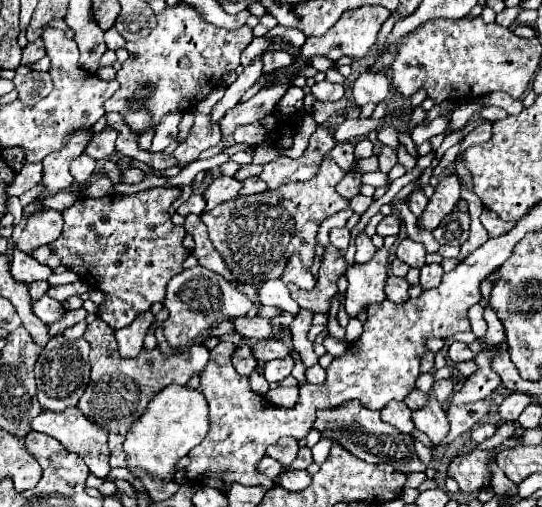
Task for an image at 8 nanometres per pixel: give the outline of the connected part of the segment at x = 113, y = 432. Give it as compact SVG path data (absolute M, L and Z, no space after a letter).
M94 319L84 339L90 343L90 365L92 365L92 377L90 385L86 387L84 395L80 397L80 411L94 421L96 425L108 429L108 445L110 445L109 463L112 468L126 468L126 453L123 450L124 437L128 427L144 413L150 399L162 391L170 383L186 385L192 375L202 373L210 359L210 351L204 345L190 347L188 353L182 355L164 355L160 347L154 349L142 349L138 357L126 359L118 353L118 345L114 341L114 331L106 327L102 319Z

